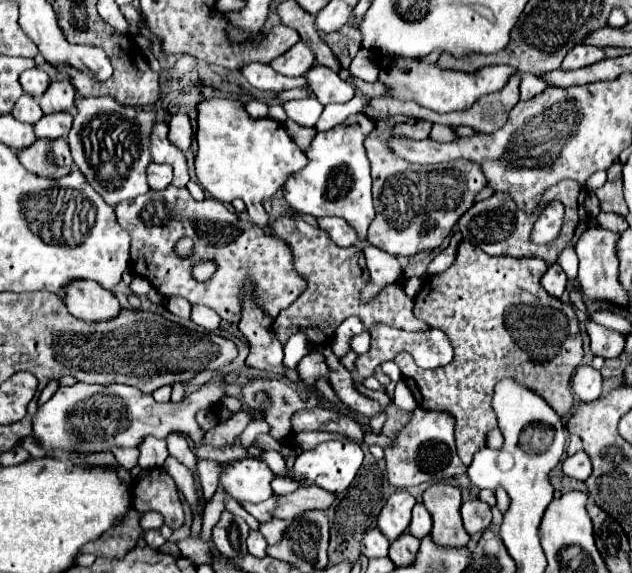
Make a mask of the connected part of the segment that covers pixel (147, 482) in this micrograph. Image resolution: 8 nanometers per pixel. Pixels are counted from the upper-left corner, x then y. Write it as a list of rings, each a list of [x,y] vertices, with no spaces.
[[[162,467],[150,471],[148,477],[136,481],[134,509],[138,511],[160,511],[168,527],[178,529],[184,523],[184,511],[180,503],[180,493],[174,479]]]

